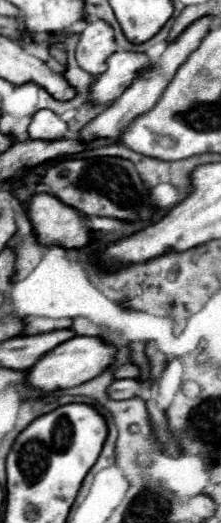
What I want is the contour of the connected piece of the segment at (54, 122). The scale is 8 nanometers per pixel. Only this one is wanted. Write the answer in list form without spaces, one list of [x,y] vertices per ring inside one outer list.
[[[41,109],[33,115],[29,123],[29,137],[31,139],[43,139],[43,141],[53,141],[69,135],[67,123],[63,123],[53,111]]]

